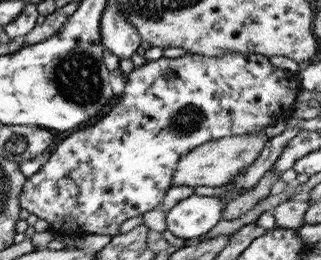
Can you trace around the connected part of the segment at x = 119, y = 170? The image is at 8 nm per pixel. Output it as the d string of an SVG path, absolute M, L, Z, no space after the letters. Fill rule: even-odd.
M224 52L224 56L202 56L200 54L187 53L178 58L161 57L157 61L146 61L141 67L136 67L126 78L124 94L120 97L120 102L113 106L111 110L102 119L94 125L85 127L63 139L52 152L48 161L40 169L28 177L22 192L20 192L20 207L26 208L30 214L36 214L38 218L44 218L50 225L51 233L58 235L67 235L74 240L79 240L86 235L110 235L114 238L118 235L120 225L128 218L140 216L140 214L156 212L158 210L164 195L172 187L171 175L174 172L177 161L186 156L193 148L206 144L211 140L226 138L227 136L242 136L244 134L256 134L256 132L266 132L266 128L276 120L276 118L285 118L290 115L290 105L293 102L293 92L301 88L300 79L297 72L292 69L281 69L271 64L268 56L262 54L242 54L242 52ZM172 70L174 77L168 75Z

